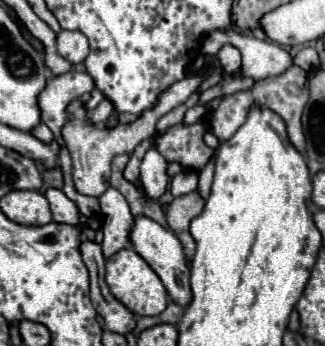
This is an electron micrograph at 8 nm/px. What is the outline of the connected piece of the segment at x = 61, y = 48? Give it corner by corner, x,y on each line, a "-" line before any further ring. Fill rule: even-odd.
61,30
57,34
57,52
71,64
81,64
89,54
87,38
81,32

